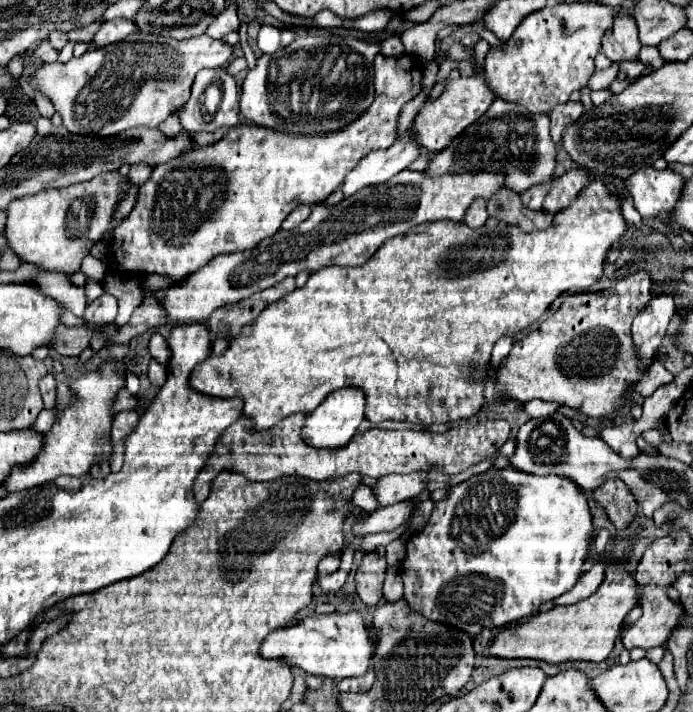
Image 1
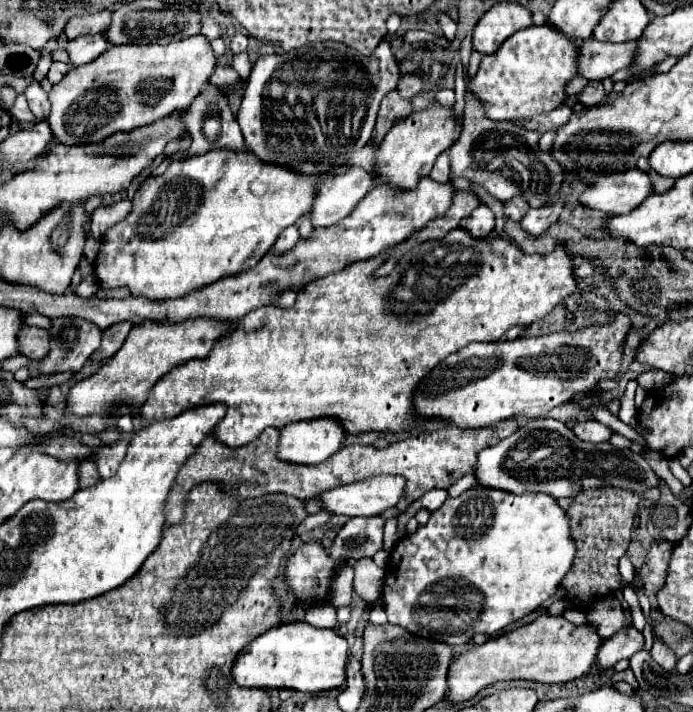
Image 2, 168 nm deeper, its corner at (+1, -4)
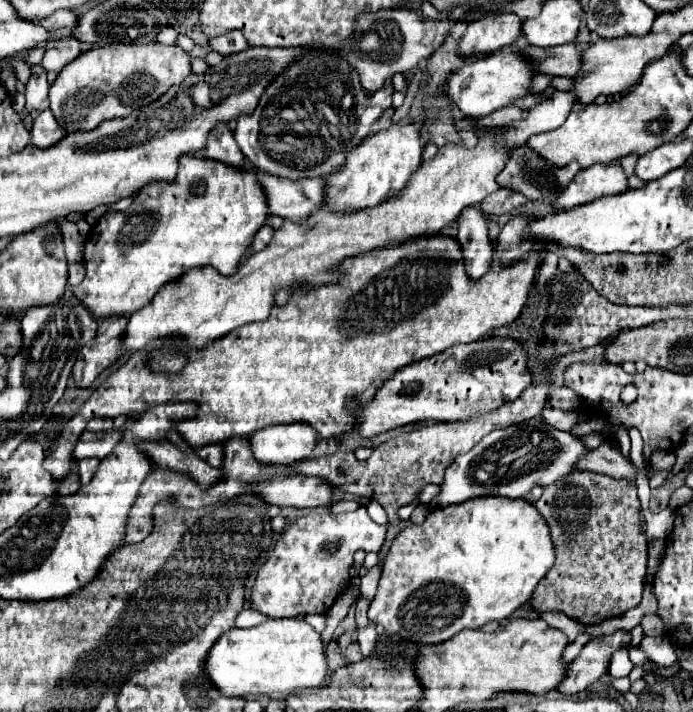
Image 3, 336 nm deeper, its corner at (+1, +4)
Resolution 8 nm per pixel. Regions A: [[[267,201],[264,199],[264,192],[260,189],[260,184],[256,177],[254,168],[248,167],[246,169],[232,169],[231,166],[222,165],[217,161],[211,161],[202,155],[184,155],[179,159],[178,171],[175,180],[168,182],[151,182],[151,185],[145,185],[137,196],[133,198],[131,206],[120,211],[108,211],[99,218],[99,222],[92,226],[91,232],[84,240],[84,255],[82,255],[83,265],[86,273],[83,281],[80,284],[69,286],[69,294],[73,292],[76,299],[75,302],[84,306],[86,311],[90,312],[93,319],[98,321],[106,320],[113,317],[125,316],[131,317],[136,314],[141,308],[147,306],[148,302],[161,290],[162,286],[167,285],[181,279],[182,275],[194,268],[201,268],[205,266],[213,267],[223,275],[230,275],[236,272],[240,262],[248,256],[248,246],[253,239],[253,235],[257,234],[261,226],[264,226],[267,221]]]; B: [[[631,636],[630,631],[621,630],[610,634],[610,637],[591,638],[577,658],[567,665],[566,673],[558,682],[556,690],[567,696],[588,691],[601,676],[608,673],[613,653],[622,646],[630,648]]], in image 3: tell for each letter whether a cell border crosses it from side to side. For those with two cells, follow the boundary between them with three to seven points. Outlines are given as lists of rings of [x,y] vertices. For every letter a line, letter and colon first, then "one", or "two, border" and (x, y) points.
A: one
B: one

